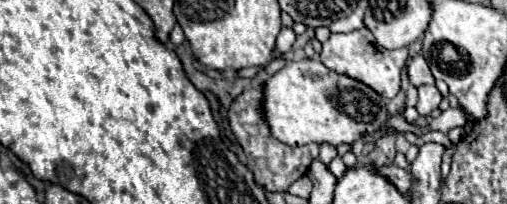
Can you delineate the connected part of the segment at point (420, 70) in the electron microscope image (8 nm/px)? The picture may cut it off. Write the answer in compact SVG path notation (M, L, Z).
M415 55L409 59L407 65L407 75L409 75L409 83L413 87L421 87L421 85L435 85L435 79L429 71L427 61L423 59L423 55Z

